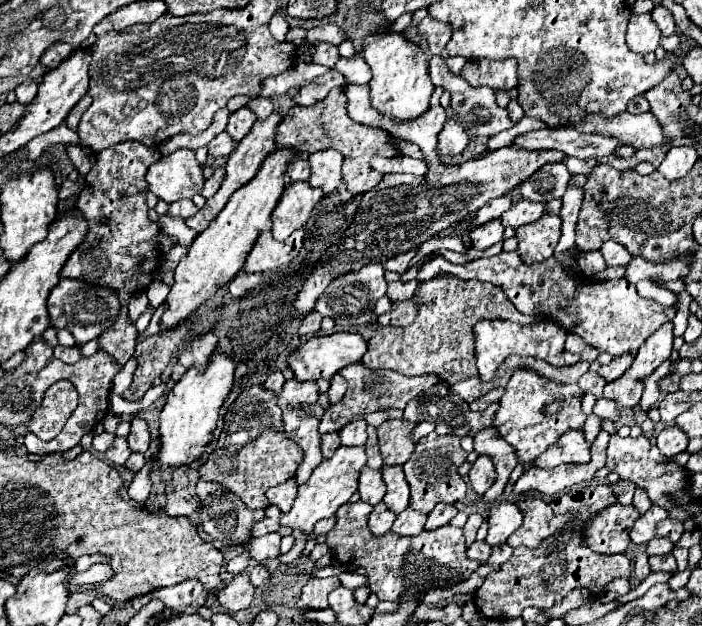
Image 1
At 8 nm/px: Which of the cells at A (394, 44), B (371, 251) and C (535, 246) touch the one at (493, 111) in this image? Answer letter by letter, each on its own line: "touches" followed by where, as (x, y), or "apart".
A: touches (429, 73)
B: touches (440, 86)
C: apart

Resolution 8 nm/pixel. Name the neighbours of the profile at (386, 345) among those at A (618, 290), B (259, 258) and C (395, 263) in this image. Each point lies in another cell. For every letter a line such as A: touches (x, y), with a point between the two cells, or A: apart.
A: touches (501, 290)
B: apart
C: apart

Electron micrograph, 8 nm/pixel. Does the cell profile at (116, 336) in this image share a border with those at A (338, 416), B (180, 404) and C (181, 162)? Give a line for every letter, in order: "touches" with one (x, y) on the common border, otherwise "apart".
A: apart
B: apart
C: touches (146, 172)

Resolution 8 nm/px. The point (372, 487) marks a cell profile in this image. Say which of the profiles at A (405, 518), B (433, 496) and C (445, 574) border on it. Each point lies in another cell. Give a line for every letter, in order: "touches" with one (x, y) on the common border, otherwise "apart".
A: apart
B: apart
C: touches (367, 502)

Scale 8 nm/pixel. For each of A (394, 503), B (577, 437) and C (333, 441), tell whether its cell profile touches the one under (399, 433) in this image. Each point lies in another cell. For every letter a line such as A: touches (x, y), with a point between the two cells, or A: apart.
A: touches (393, 466)
B: apart
C: apart

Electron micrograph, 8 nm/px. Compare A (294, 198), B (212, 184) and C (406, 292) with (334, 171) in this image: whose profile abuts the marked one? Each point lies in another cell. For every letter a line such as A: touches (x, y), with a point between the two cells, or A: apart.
A: touches (316, 187)
B: apart
C: apart

